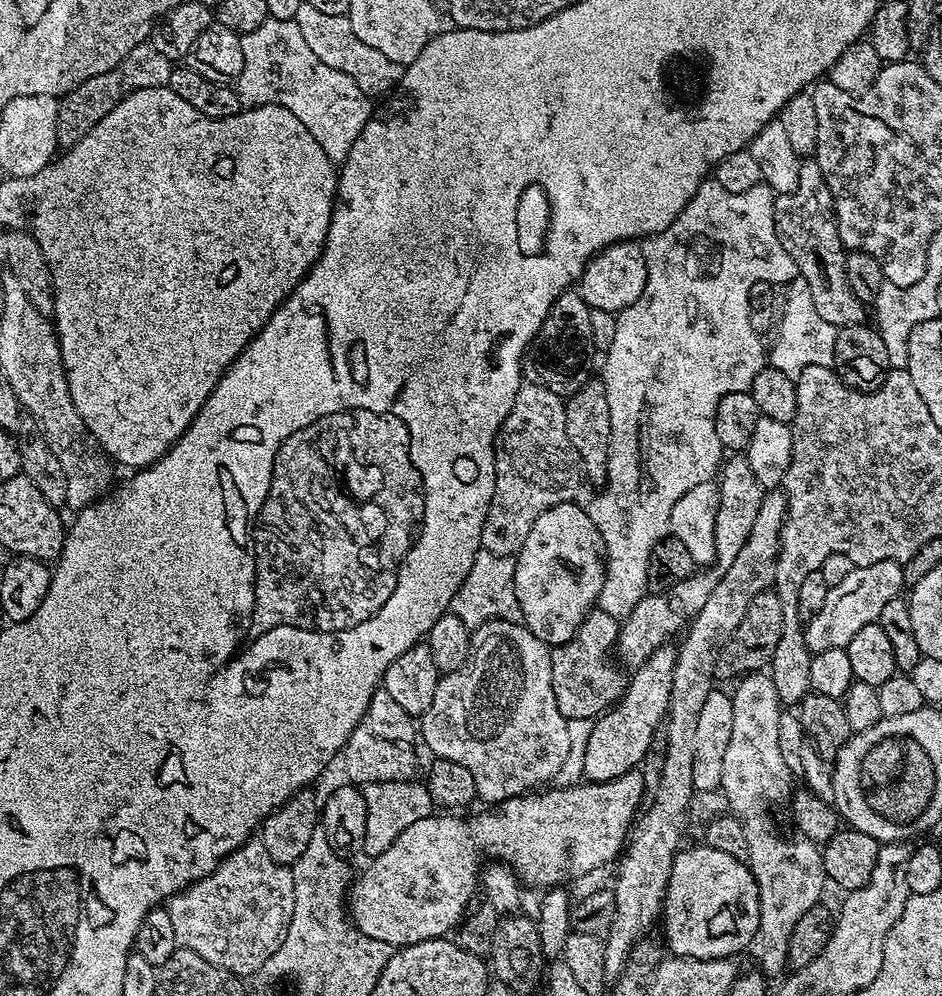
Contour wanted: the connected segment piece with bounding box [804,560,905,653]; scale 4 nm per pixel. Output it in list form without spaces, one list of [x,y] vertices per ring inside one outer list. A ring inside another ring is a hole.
[[[893,560],[874,562],[861,568],[853,567],[852,572],[842,578],[842,582],[829,587],[826,602],[822,602],[822,610],[804,624],[804,641],[809,652],[847,648],[850,638],[854,638],[862,626],[879,621],[882,606],[897,599],[901,595],[900,588],[904,587],[904,569]]]

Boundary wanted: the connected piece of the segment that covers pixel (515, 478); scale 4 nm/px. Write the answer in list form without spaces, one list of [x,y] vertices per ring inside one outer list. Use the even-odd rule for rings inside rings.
[[[527,382],[521,383],[518,394],[514,394],[514,406],[510,406],[510,414],[506,414],[506,422],[500,424],[500,430],[496,434],[496,477],[494,478],[494,494],[490,498],[490,506],[486,510],[486,522],[482,522],[481,549],[490,554],[515,557],[522,546],[522,542],[526,542],[527,536],[530,535],[530,529],[534,527],[534,521],[541,514],[546,514],[546,510],[550,510],[550,506],[570,504],[577,499],[576,495],[580,492],[580,476],[582,480],[580,456],[574,450],[574,446],[570,446],[570,438],[566,438],[566,410],[564,409],[564,400],[558,394],[554,394],[542,386],[534,386]]]

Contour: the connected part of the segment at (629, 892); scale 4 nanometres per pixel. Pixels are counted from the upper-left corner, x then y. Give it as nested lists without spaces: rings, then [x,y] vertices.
[[[780,490],[765,491],[762,506],[758,509],[758,518],[754,518],[754,526],[747,528],[742,539],[742,550],[738,550],[738,558],[734,558],[730,570],[722,574],[722,582],[714,586],[710,598],[706,598],[702,610],[698,610],[698,614],[679,641],[669,708],[666,723],[662,728],[666,738],[666,758],[662,758],[658,794],[655,795],[654,806],[635,821],[626,847],[618,860],[620,870],[612,888],[614,922],[610,922],[610,930],[603,937],[606,954],[605,977],[615,978],[624,971],[632,948],[645,939],[652,923],[661,919],[672,859],[685,843],[684,831],[688,828],[688,811],[692,808],[692,796],[694,797],[694,745],[698,730],[698,713],[702,711],[706,698],[714,690],[714,666],[718,662],[722,646],[726,646],[734,630],[738,630],[738,622],[742,622],[750,602],[754,602],[756,595],[773,587],[776,578],[776,555],[780,549],[780,531],[787,513],[787,495]]]

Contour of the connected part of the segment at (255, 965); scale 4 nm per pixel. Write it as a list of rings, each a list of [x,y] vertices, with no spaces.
[[[250,838],[206,878],[193,880],[183,892],[171,896],[166,907],[179,947],[202,954],[206,962],[214,962],[214,966],[222,966],[222,970],[230,970],[235,976],[249,978],[255,972],[259,973],[270,954],[282,946],[288,923],[294,914],[294,898],[297,895],[293,869],[287,864],[274,862],[274,858],[266,854],[266,846],[262,846],[259,838]]]

